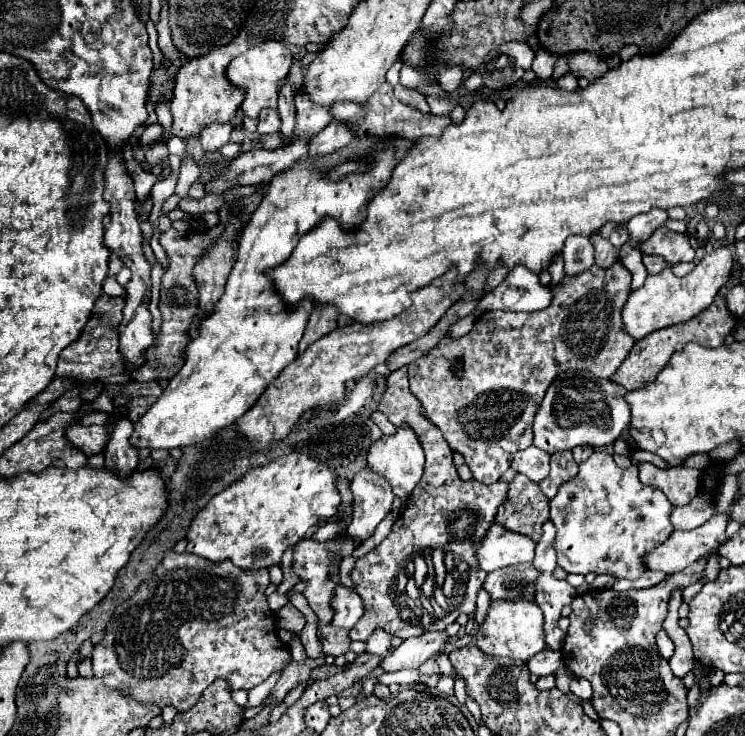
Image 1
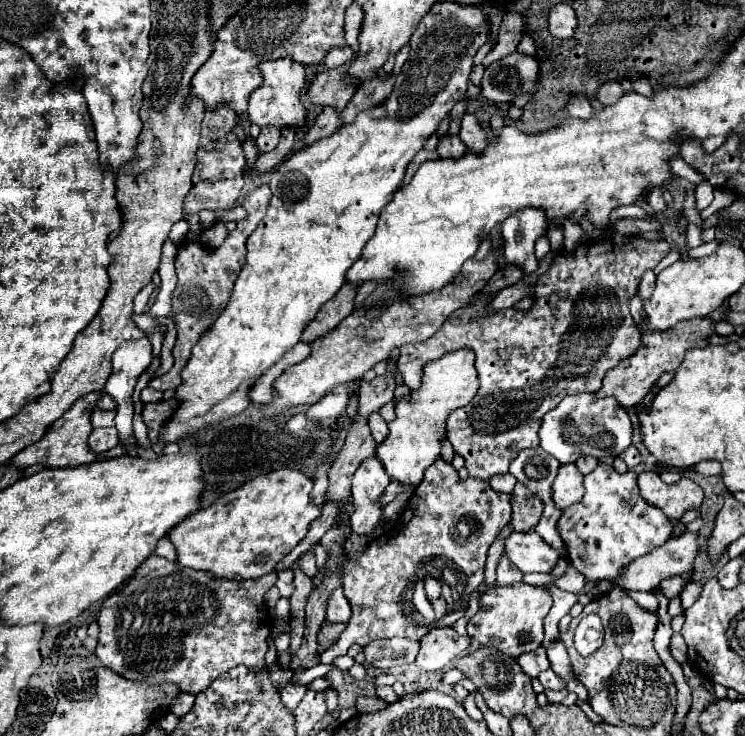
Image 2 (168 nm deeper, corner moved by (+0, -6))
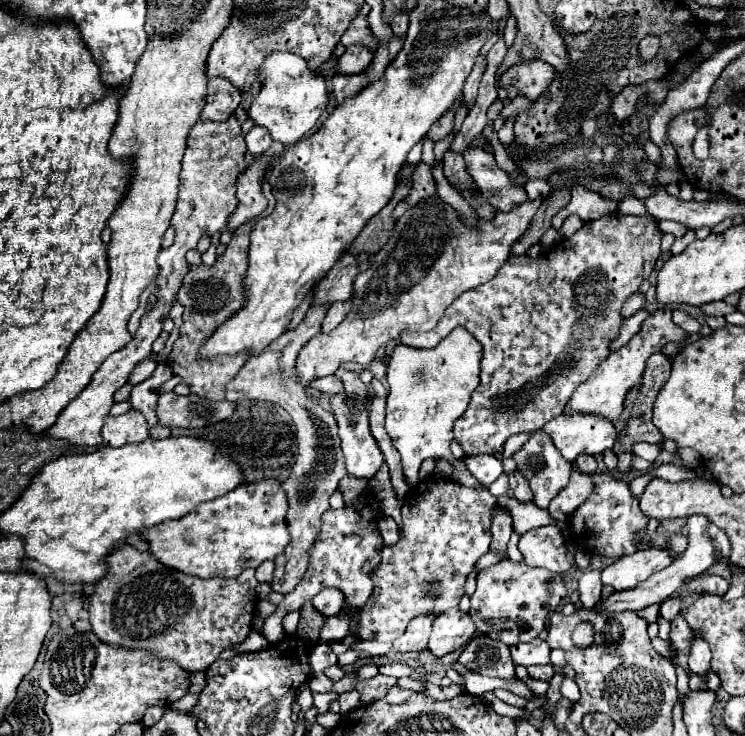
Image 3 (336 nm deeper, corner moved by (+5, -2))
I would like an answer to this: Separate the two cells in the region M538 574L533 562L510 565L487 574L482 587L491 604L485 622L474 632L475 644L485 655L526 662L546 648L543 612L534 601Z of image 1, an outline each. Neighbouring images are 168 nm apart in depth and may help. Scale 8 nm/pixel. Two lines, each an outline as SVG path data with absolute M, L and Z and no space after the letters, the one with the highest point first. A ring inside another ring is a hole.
M533 562L510 565L489 574L482 587L487 591L490 602L534 601L538 570Z
M494 601L490 604L485 622L476 627L475 644L485 655L509 658L521 662L529 661L546 648L544 618L535 601Z

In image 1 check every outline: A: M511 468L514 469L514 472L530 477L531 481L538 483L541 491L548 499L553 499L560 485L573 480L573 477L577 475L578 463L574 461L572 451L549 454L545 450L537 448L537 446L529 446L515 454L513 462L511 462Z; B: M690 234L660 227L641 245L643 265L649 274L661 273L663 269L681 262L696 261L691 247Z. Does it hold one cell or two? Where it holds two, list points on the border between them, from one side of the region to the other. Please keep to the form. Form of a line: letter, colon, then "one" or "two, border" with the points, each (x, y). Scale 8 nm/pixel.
A: two, border (550, 454), (548, 474), (538, 484)
B: two, border (643, 254), (653, 253), (660, 255), (668, 265)

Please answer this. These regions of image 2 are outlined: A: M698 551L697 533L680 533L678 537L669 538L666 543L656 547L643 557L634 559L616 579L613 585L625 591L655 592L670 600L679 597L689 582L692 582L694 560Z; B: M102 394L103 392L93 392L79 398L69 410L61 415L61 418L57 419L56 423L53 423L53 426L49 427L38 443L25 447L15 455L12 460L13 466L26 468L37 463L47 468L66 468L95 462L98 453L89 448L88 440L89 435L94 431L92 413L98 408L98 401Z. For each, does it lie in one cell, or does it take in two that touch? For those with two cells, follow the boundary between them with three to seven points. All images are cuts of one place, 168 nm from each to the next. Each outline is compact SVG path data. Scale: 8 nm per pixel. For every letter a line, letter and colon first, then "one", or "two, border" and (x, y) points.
A: two, border (691, 570), (664, 578), (657, 585), (656, 591)
B: one

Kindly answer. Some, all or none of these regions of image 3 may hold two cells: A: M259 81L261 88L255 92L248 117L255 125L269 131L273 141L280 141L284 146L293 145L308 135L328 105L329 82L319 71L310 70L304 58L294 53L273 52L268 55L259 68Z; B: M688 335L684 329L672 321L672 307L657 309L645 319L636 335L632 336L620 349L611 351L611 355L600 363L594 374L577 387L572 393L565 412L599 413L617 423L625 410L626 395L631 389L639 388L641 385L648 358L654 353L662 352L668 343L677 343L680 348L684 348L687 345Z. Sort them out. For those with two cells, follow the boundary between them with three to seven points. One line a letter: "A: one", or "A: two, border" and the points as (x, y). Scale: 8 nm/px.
A: one
B: one

